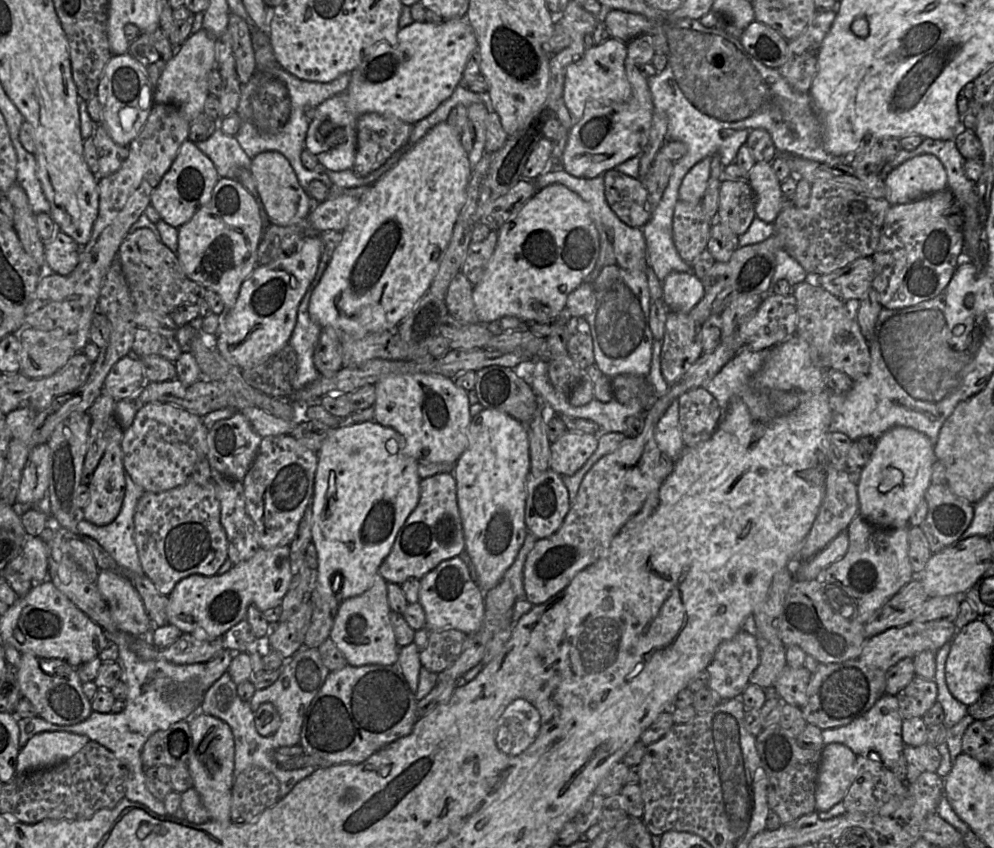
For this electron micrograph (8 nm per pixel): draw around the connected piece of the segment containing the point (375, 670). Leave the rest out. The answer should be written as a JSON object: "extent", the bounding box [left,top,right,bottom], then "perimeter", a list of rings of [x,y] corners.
{"extent":[300,664,419,767],"perimeter":[[[398,664],[346,665],[340,670],[329,672],[326,681],[312,700],[304,716],[300,745],[304,754],[324,762],[324,767],[336,764],[359,764],[392,742],[407,736],[419,719],[416,696]]]}

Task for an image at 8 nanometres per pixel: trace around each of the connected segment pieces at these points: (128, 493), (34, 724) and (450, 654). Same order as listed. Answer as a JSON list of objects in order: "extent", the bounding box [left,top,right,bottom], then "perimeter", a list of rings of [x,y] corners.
[{"extent":[77,473,145,575],"perimeter":[[[127,473],[125,481],[124,501],[116,519],[105,526],[81,520],[77,525],[77,534],[94,539],[121,567],[144,575],[134,541],[134,513],[145,490],[135,484]]]},{"extent":[18,633,205,815],"perimeter":[[[128,633],[106,634],[108,641],[113,641],[119,649],[117,662],[123,670],[123,680],[127,684],[128,694],[125,709],[121,713],[100,713],[93,711],[91,715],[78,724],[58,725],[50,723],[39,716],[18,720],[20,729],[20,750],[29,739],[41,732],[65,731],[85,735],[110,750],[129,770],[125,798],[131,802],[141,803],[159,815],[167,814],[163,801],[156,799],[145,784],[145,770],[141,759],[143,746],[148,738],[172,724],[189,720],[199,712],[202,697],[195,694],[182,695],[181,689],[192,684],[205,670],[205,663],[178,665],[167,661],[141,660],[130,648]]]},{"extent":[420,629,467,674],"perimeter":[[[457,629],[428,632],[428,641],[420,652],[421,666],[439,674],[449,668],[462,652],[467,635]]]}]

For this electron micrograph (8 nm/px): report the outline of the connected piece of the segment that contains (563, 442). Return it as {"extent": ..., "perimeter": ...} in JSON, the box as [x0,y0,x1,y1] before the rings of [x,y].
{"extent":[550,431,598,475],"perimeter":[[[566,431],[550,445],[550,469],[559,475],[573,475],[595,452],[598,438],[594,434]]]}

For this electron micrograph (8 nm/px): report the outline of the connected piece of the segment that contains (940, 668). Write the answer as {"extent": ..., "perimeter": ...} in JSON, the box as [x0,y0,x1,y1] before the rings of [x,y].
{"extent":[934,641,968,728],"perimeter":[[[952,641],[945,643],[935,655],[936,671],[934,681],[937,684],[937,702],[943,707],[945,718],[944,725],[947,728],[955,726],[968,714],[968,707],[953,697],[948,689],[945,679],[945,667],[950,653]]]}

